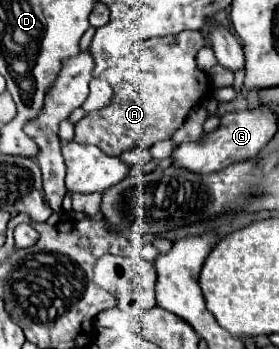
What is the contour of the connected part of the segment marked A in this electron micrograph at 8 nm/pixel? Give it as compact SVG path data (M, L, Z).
M200 31L118 47L114 67L102 73L102 77L95 77L112 85L114 99L106 109L92 111L78 121L72 141L96 145L106 155L122 155L128 149L150 149L154 143L170 139L186 121L190 109L210 93L210 79L196 65L196 53L202 47L206 47L206 37Z

